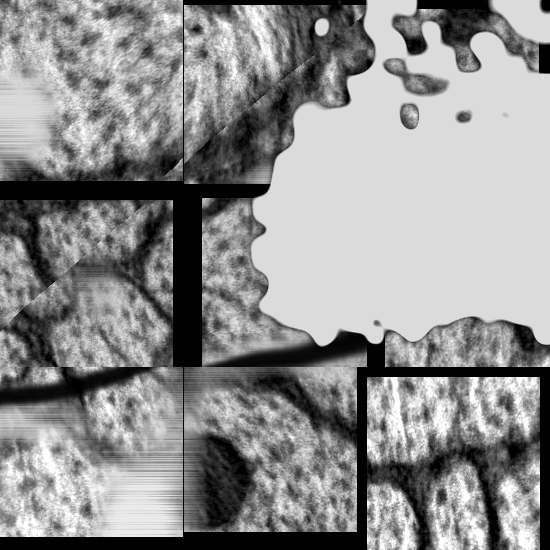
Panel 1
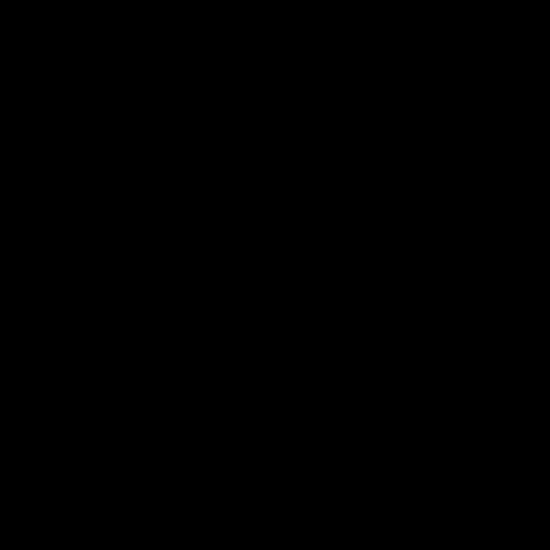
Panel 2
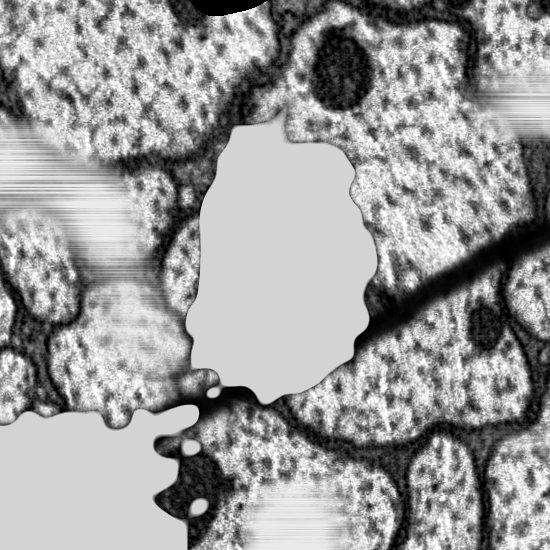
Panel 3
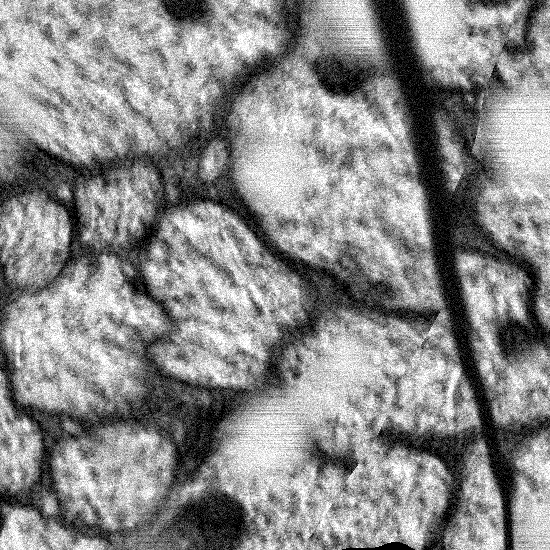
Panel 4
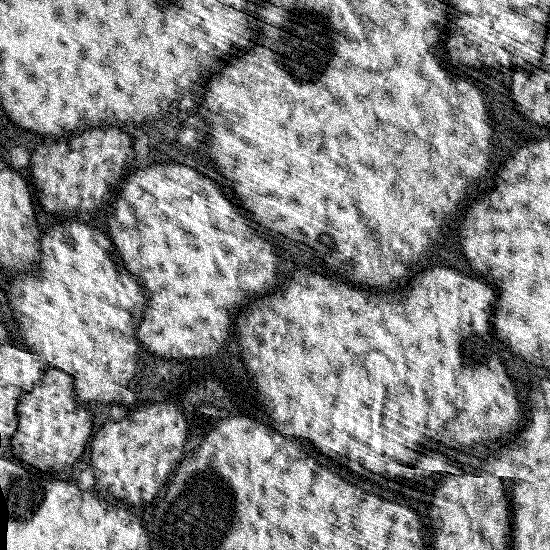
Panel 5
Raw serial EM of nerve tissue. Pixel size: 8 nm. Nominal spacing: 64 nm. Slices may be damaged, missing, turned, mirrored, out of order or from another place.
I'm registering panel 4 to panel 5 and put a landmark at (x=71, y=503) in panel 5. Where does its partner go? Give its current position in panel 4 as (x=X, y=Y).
(x=32, y=528)

